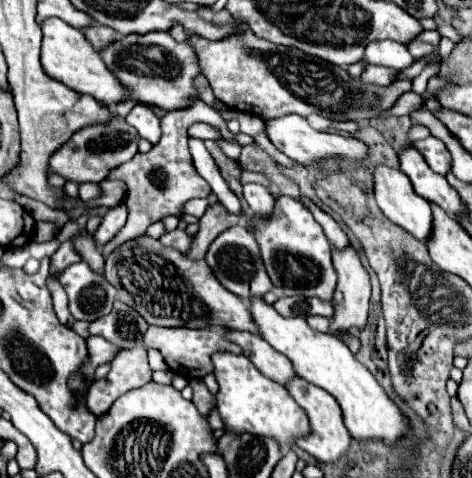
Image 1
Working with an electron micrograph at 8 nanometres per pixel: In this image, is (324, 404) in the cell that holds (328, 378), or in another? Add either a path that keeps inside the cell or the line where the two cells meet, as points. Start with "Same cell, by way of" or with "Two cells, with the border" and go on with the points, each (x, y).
Two cells, with the border (297, 376), (303, 377), (312, 385), (327, 391), (336, 399), (341, 409), (344, 425), (348, 429), (351, 438)

